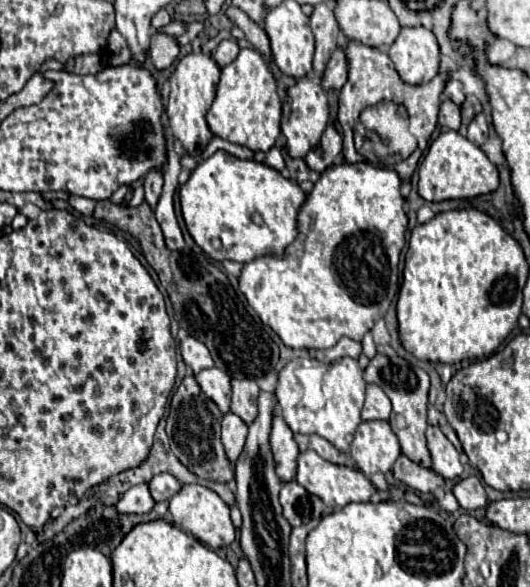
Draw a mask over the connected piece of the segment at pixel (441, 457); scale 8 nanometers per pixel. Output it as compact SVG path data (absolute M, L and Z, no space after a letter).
M427 427L427 447L431 451L433 469L443 479L457 479L463 473L463 465L459 461L459 453L453 443L443 435L439 427Z

